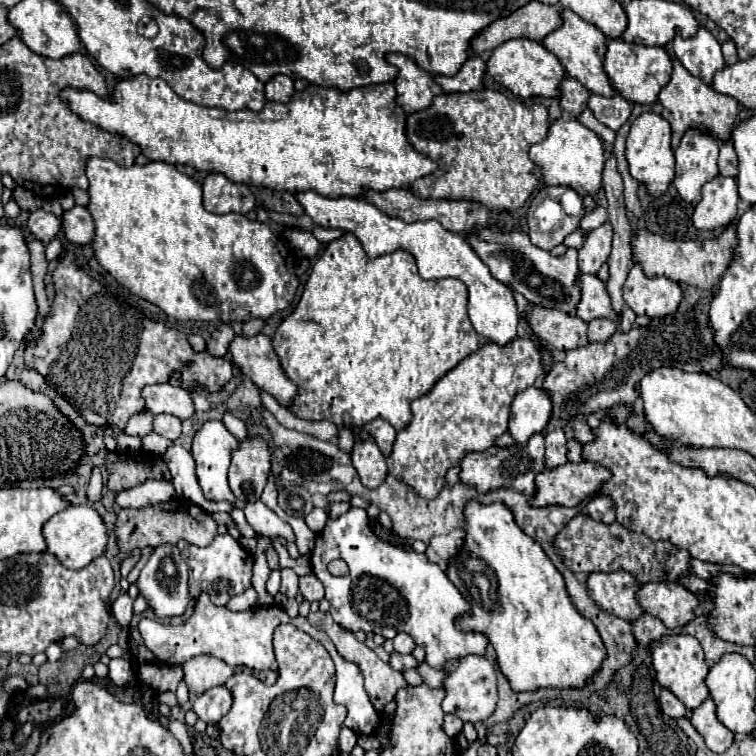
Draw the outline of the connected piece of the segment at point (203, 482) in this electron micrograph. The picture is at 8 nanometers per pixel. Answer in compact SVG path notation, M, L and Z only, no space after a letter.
M209 420L205 422L195 438L193 438L193 448L191 448L191 454L197 462L197 480L199 480L199 486L205 494L207 500L213 500L213 502L221 502L221 500L227 500L231 502L235 508L243 508L241 502L237 502L237 498L233 496L229 484L227 484L227 468L229 468L229 462L231 462L231 452L237 448L237 438L223 426L221 420Z

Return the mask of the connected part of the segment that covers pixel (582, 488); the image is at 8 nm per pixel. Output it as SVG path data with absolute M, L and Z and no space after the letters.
M567 462L559 468L545 470L535 478L537 494L533 506L579 506L589 496L599 492L599 486L611 478L611 470L599 462Z

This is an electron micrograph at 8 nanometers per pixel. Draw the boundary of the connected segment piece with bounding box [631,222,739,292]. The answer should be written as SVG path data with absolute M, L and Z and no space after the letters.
M731 222L719 236L703 240L665 240L659 234L653 234L649 230L633 230L631 232L631 246L633 246L633 264L639 264L643 272L649 278L655 276L667 276L675 282L683 282L689 286L695 286L699 290L709 292L719 278L727 272L727 266L731 264L731 258L735 258L735 238L737 222Z

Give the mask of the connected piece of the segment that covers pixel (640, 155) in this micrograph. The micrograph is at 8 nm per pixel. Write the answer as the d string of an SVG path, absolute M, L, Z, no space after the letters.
M647 112L641 114L627 136L627 148L625 158L629 162L629 174L647 188L647 194L653 198L661 198L667 194L667 188L671 186L675 178L675 156L671 150L671 126L665 118L659 114Z

